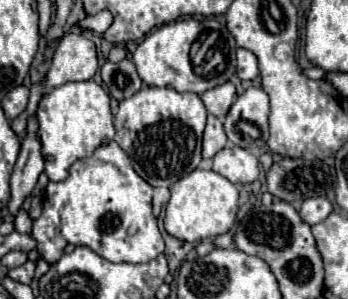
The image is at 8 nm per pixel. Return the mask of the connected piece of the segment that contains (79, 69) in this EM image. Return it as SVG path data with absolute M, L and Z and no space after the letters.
M67 33L59 39L51 67L47 69L45 77L31 87L29 101L33 103L35 97L41 97L41 91L49 91L49 87L59 87L67 81L87 81L95 75L99 63L97 63L97 51L95 43L85 39L77 33Z

